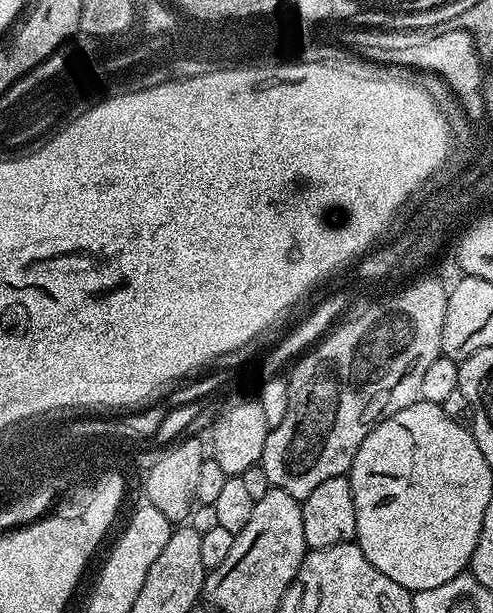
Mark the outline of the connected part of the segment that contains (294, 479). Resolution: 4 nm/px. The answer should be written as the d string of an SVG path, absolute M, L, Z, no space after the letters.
M431 277L425 278L424 281L415 281L408 289L393 294L388 301L379 301L376 305L369 306L360 317L355 317L352 321L345 322L344 325L341 325L342 323L336 324L314 348L303 353L294 362L293 368L295 367L295 370L289 373L289 411L285 411L285 419L281 419L281 423L277 423L277 427L268 432L263 448L261 464L265 475L271 480L274 488L302 499L309 495L309 491L314 491L319 484L325 483L325 479L344 476L350 470L353 459L357 455L357 447L361 447L365 435L369 435L372 427L385 419L389 419L389 415L397 415L397 411L401 411L412 405L414 401L420 400L421 378L425 376L425 370L433 364L433 359L440 357L443 351L441 331L445 327L448 292L449 289L446 284L443 286L441 282L434 281Z

